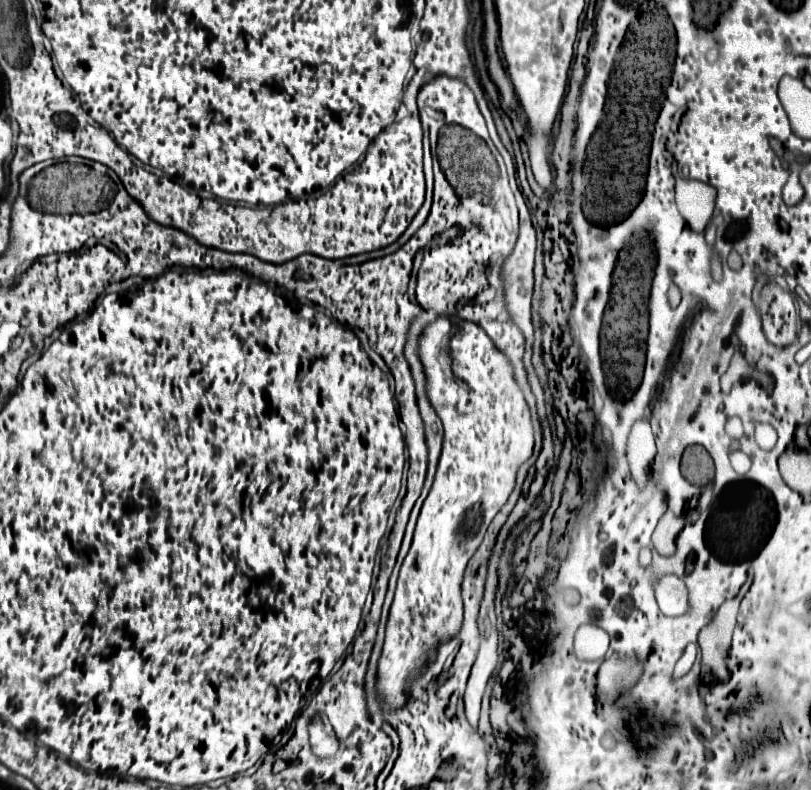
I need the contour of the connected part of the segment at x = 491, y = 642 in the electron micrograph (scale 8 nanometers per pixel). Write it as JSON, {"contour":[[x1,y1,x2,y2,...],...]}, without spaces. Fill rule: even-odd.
{"contour":[[482,600,478,626,480,626,480,650,478,650,478,658,472,666,472,674,468,678,468,688,464,694,466,716,470,720,478,720,484,688,498,664,498,630,496,630,494,600]]}

